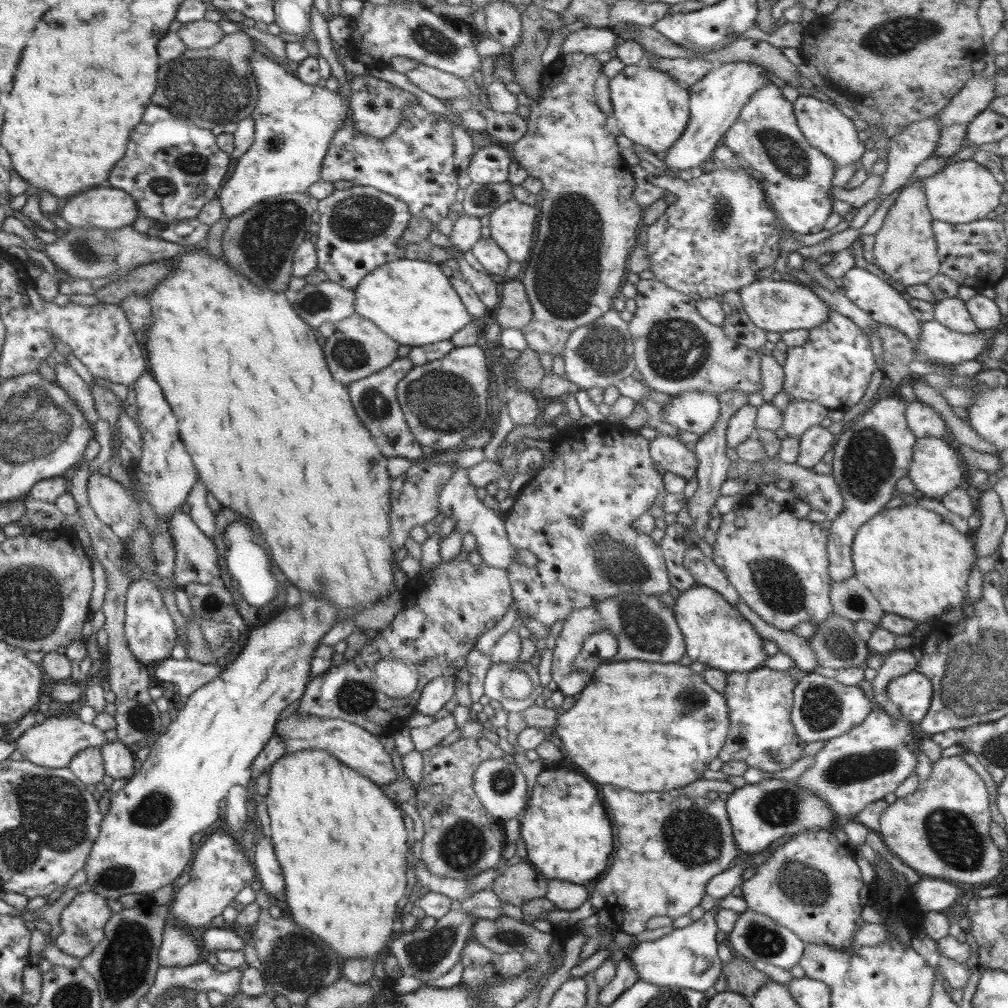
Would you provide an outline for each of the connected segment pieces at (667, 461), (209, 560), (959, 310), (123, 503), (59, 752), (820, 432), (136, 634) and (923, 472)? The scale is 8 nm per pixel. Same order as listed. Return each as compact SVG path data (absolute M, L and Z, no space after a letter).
M659 434L654 440L649 440L649 454L656 466L684 478L686 482L697 477L699 461L695 453L678 439Z
M182 510L177 511L169 521L169 530L176 549L174 578L177 587L184 588L189 583L211 584L215 578L220 577L218 545L198 529L188 514Z
M958 296L944 298L944 300L936 302L934 320L940 322L942 326L954 330L954 332L978 334L978 332L982 331L972 320L968 310L966 310L965 302Z
M95 473L91 474L88 478L87 496L95 516L103 524L106 524L115 536L118 536L120 540L128 544L132 538L132 532L141 520L139 504L134 502L130 492L123 488L116 480L109 478L109 476L102 476L102 474Z
M51 716L42 724L32 724L15 740L18 749L32 764L46 768L64 768L70 764L76 753L90 747L101 747L106 742L105 733L75 717Z
M810 427L800 437L800 453L795 464L806 469L812 469L823 460L828 450L833 449L837 436L827 428Z
M143 577L130 582L125 595L123 631L126 644L132 651L132 655L138 659L138 663L148 667L170 657L170 652L177 640L176 628L164 605L162 594L154 582Z
M924 437L916 439L913 463L909 467L907 477L912 480L918 491L924 493L924 497L942 498L956 489L961 480L966 478L966 466L952 442L938 437Z

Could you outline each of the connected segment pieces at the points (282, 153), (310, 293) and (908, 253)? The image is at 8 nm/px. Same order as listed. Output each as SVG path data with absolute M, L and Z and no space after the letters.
M260 48L253 51L254 53L250 55L250 68L256 76L258 97L255 110L249 118L254 122L254 140L248 151L240 156L232 177L216 196L220 200L223 216L228 219L240 216L248 208L268 198L288 193L308 193L308 187L321 179L322 159L326 155L330 140L344 123L347 112L350 112L350 107L345 104L344 96L340 96L340 92L331 91L319 85L306 84L294 74L284 70L282 64L265 51Z
M326 280L318 284L307 284L292 295L291 304L296 314L316 330L322 323L336 324L356 313L354 297L352 290Z
M918 178L900 190L888 208L881 229L875 234L874 257L878 265L892 280L905 287L926 284L940 272L937 243L932 230L932 215L927 207L924 183Z

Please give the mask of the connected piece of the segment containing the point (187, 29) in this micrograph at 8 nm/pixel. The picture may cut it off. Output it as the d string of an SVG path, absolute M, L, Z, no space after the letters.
M206 19L183 23L177 34L185 48L191 50L211 48L225 36L218 23Z

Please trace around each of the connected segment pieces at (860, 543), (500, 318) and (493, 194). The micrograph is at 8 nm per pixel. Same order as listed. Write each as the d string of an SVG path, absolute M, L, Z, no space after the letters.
M902 504L898 508L883 509L856 532L852 545L855 577L880 603L884 612L923 623L950 608L962 606L967 599L966 580L975 558L975 544L972 544L970 534L958 532L940 514L918 505Z
M522 281L504 282L500 285L500 302L497 304L496 323L502 329L516 328L521 330L533 317L530 300Z
M472 182L464 191L462 206L464 215L482 218L489 215L495 208L514 198L512 183L476 184Z

